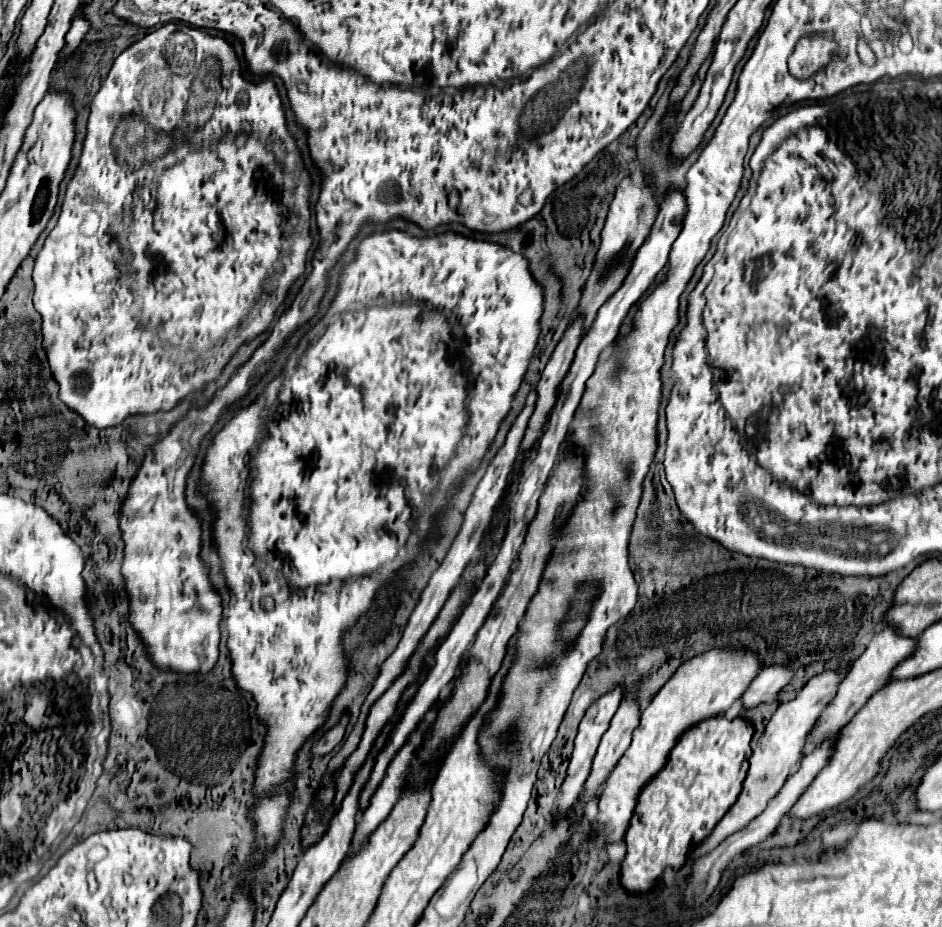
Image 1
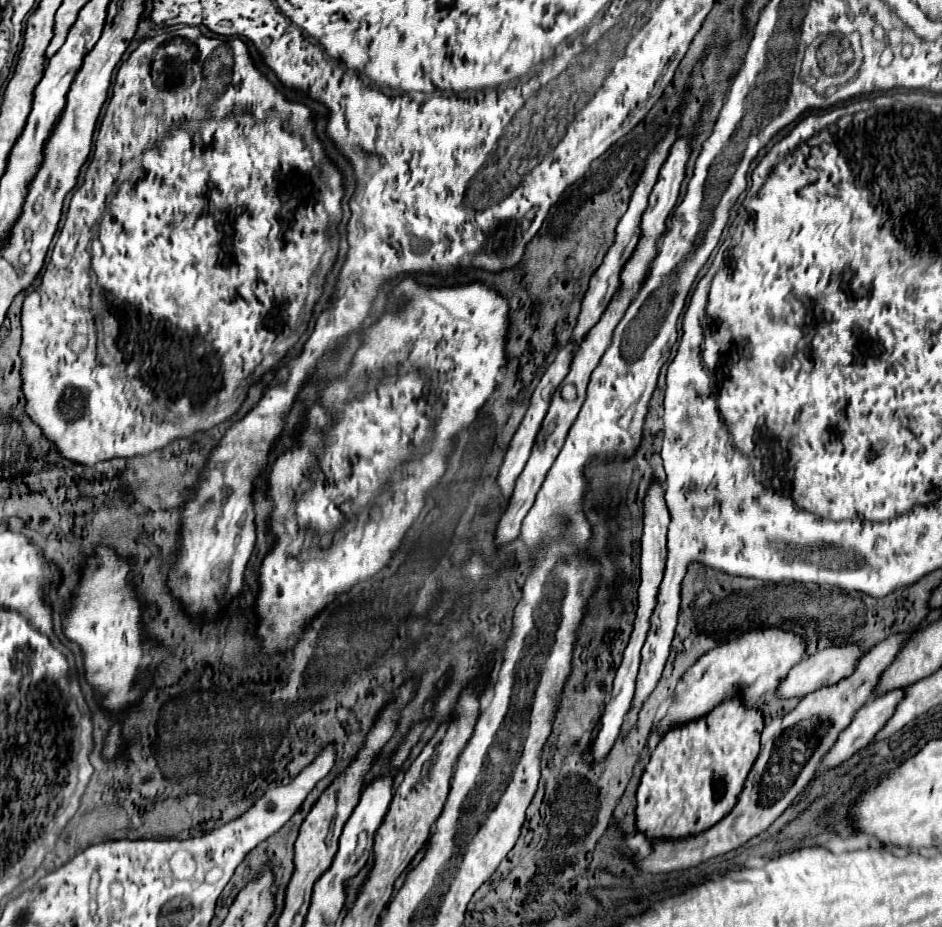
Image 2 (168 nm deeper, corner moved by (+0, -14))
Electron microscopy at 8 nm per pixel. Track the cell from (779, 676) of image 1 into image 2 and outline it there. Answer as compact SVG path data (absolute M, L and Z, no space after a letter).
M831 646L795 664L779 682L777 698L803 698L813 690L835 684L853 672L861 652L857 646Z

